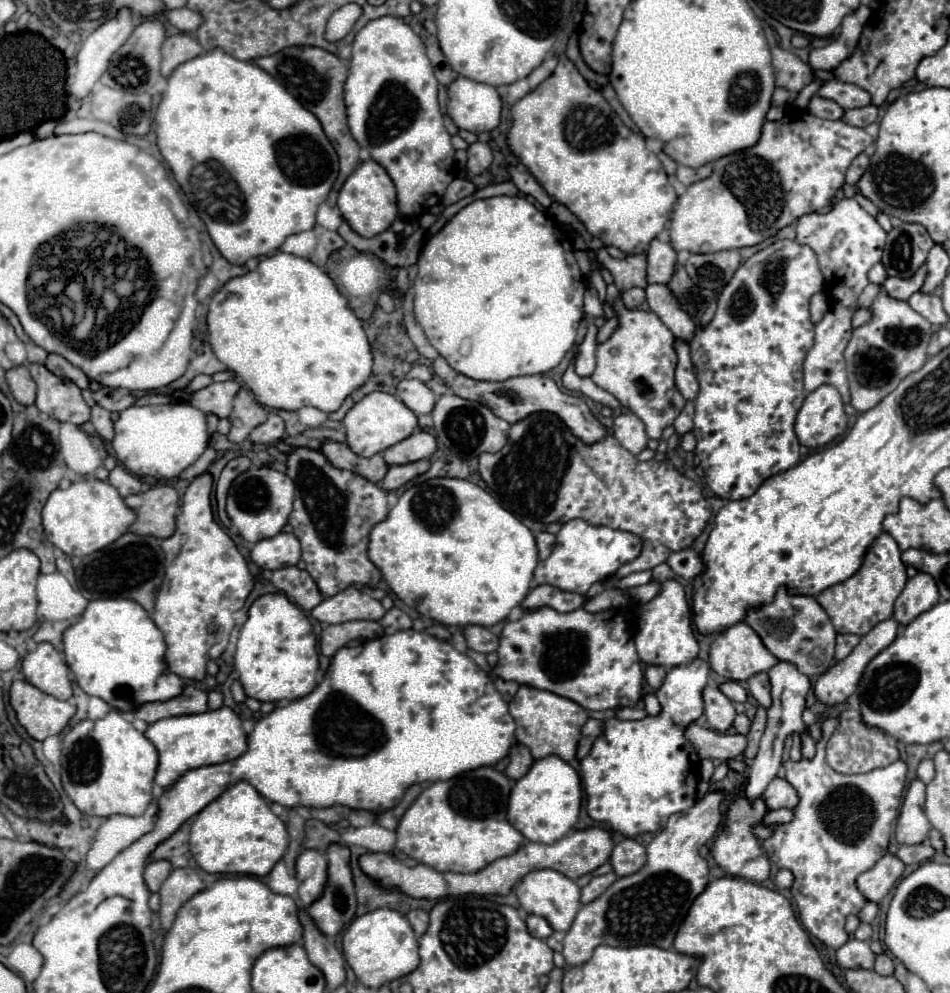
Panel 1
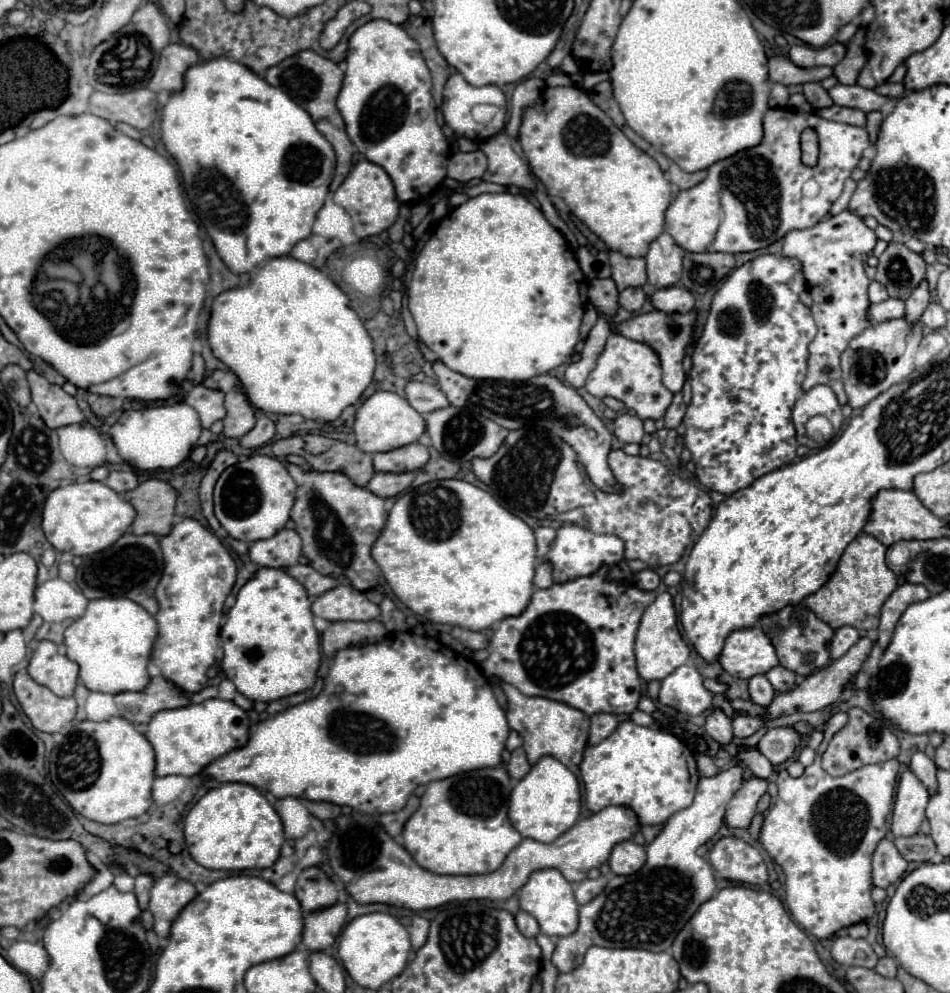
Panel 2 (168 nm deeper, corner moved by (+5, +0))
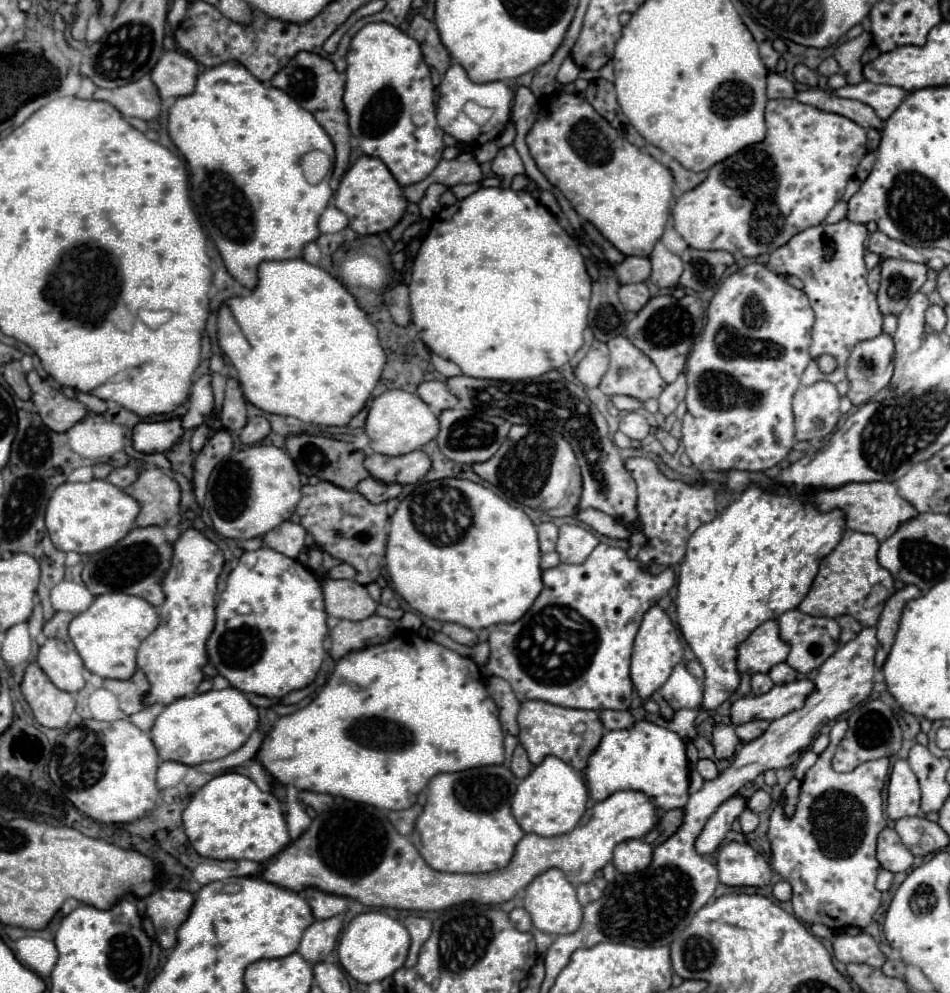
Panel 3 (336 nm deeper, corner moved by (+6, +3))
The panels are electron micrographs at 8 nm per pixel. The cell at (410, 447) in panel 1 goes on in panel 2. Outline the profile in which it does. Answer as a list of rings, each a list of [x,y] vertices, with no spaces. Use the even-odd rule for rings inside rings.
[[[413,442],[405,448],[395,448],[393,452],[381,452],[373,456],[373,466],[377,472],[407,472],[417,470],[429,460],[427,446]]]

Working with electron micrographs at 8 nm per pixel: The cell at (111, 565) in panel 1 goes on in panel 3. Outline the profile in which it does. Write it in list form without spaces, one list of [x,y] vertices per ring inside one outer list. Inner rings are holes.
[[[136,527],[114,547],[90,555],[84,563],[82,581],[86,583],[92,595],[122,591],[128,595],[138,595],[158,607],[164,603],[162,579],[170,569],[170,559],[172,543],[164,537],[162,527]]]

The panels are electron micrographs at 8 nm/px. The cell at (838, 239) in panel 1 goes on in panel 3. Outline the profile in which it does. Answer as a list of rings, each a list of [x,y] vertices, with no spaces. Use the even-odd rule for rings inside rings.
[[[844,219],[834,225],[820,223],[816,227],[804,229],[770,255],[768,267],[772,271],[796,275],[804,283],[804,293],[808,295],[810,305],[816,313],[816,323],[812,329],[812,345],[810,345],[812,361],[802,375],[802,385],[812,385],[824,379],[834,383],[840,395],[846,395],[848,379],[844,375],[844,367],[848,361],[848,353],[856,343],[878,337],[882,333],[884,317],[878,311],[876,295],[866,285],[866,275],[868,275],[868,269],[864,265],[866,239],[868,239],[866,225]],[[820,355],[832,355],[838,361],[834,373],[826,375],[818,369],[816,357]]]

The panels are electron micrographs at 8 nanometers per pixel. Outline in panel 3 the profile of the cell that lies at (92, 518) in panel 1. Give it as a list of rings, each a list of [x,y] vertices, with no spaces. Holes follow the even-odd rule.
[[[92,479],[88,483],[62,483],[50,497],[46,507],[46,529],[56,549],[76,553],[98,553],[116,545],[134,525],[140,505],[122,489],[106,479]]]

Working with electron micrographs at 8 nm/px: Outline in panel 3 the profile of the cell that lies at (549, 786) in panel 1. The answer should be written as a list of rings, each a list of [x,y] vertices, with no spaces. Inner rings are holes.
[[[546,757],[518,785],[512,801],[512,815],[524,829],[524,833],[554,837],[568,833],[578,825],[580,817],[586,811],[586,801],[588,801],[588,789],[582,777],[578,777],[578,773],[558,757]]]

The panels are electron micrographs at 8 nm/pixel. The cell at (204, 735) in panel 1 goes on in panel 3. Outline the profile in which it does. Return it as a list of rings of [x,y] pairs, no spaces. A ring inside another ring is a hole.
[[[234,687],[222,691],[206,691],[196,697],[180,697],[166,705],[158,715],[150,735],[160,759],[184,765],[200,765],[204,761],[222,759],[240,749],[250,733],[258,727],[258,709]]]

